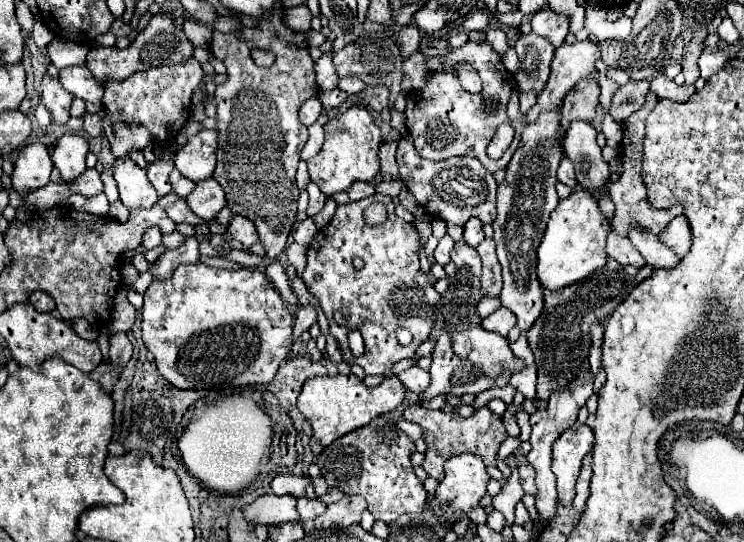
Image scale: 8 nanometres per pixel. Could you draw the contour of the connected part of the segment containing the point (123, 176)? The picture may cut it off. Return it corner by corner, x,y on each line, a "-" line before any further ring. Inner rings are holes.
118,157
114,161
114,179
118,183
120,199
128,209
156,205
158,193
148,181
146,169
136,165
130,157

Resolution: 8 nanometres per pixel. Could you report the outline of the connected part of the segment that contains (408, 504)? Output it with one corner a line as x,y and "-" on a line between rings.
380,415
362,429
354,429
352,433
332,441
316,461
330,487
338,487
346,495
358,493
366,497
368,511
374,519
394,523
400,515
420,515
426,505
428,493
416,479
410,463
414,451
416,447
412,439

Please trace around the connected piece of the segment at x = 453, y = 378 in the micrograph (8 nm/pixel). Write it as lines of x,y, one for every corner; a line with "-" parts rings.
444,329
436,341
436,347
432,351
432,367
430,367
430,375
432,375
432,381
428,385
428,389
422,393
426,399
434,397
434,395
446,395
446,393
452,393
452,395
464,395
464,393
470,393
470,395
478,395
490,387
504,387
508,385
510,381
510,371
506,369
504,373
500,373
498,377
488,377
484,375
484,369
480,365
474,365
470,363
468,359
462,359
462,357
456,357
456,353
452,351
452,343
450,343
450,337
448,337
448,331

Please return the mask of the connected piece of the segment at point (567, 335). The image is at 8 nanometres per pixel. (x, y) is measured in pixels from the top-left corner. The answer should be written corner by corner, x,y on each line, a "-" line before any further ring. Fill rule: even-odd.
610,259
604,265
604,269
590,273
584,281
572,283
558,291
544,289
544,309
540,317
534,321
534,325
526,331
538,369
538,383
536,383
538,399
546,401
552,389
564,389
564,385
568,385
568,381
572,379
572,361
584,361
588,357
592,343
590,341
592,323
606,321
612,315
612,311
632,293
632,289
640,285
650,273
652,267
646,265
634,277
630,277
618,261

